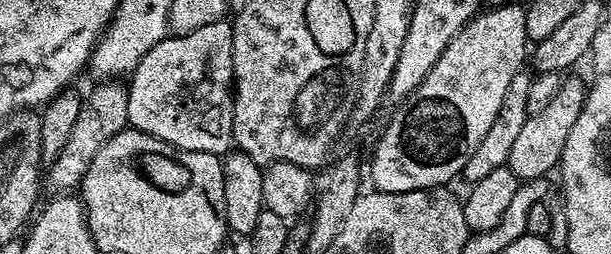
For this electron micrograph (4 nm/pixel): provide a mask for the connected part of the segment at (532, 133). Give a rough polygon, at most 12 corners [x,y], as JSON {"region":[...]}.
{"region":[[566,76],[511,147],[518,182],[549,177],[583,111],[586,82]]}

